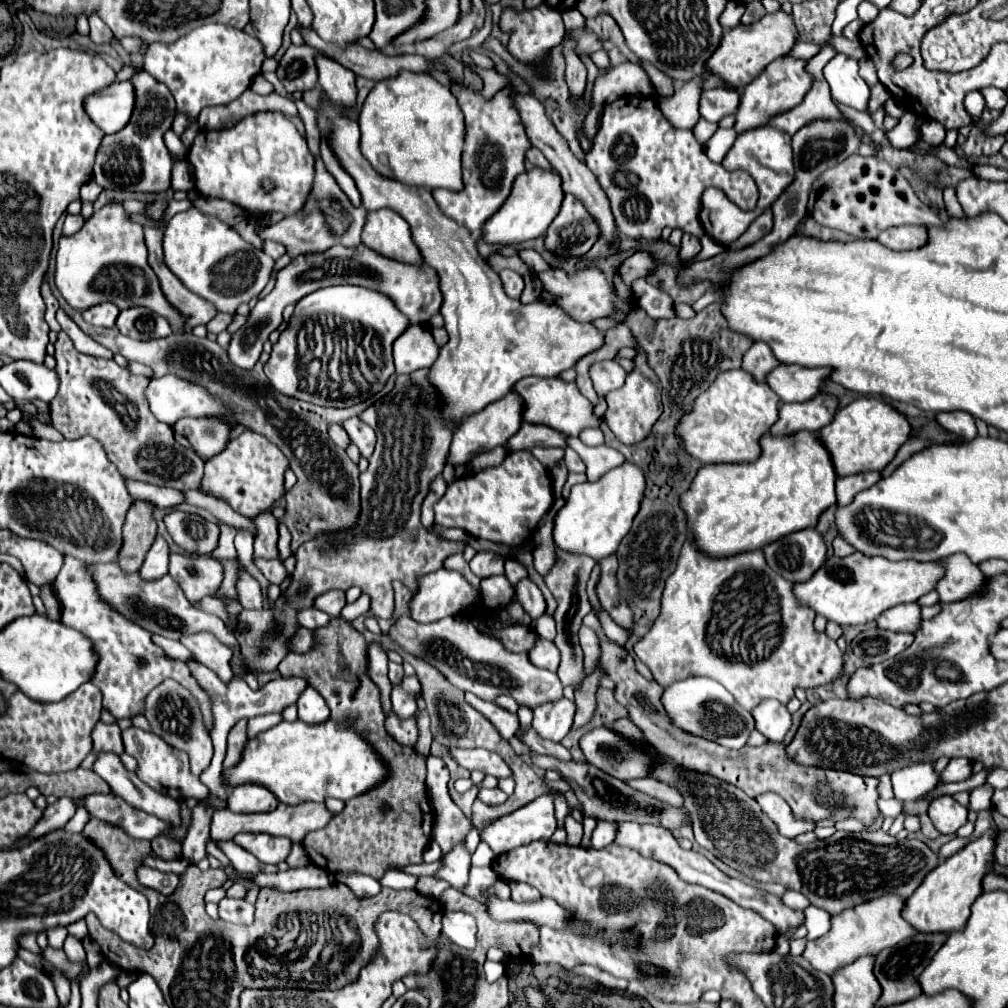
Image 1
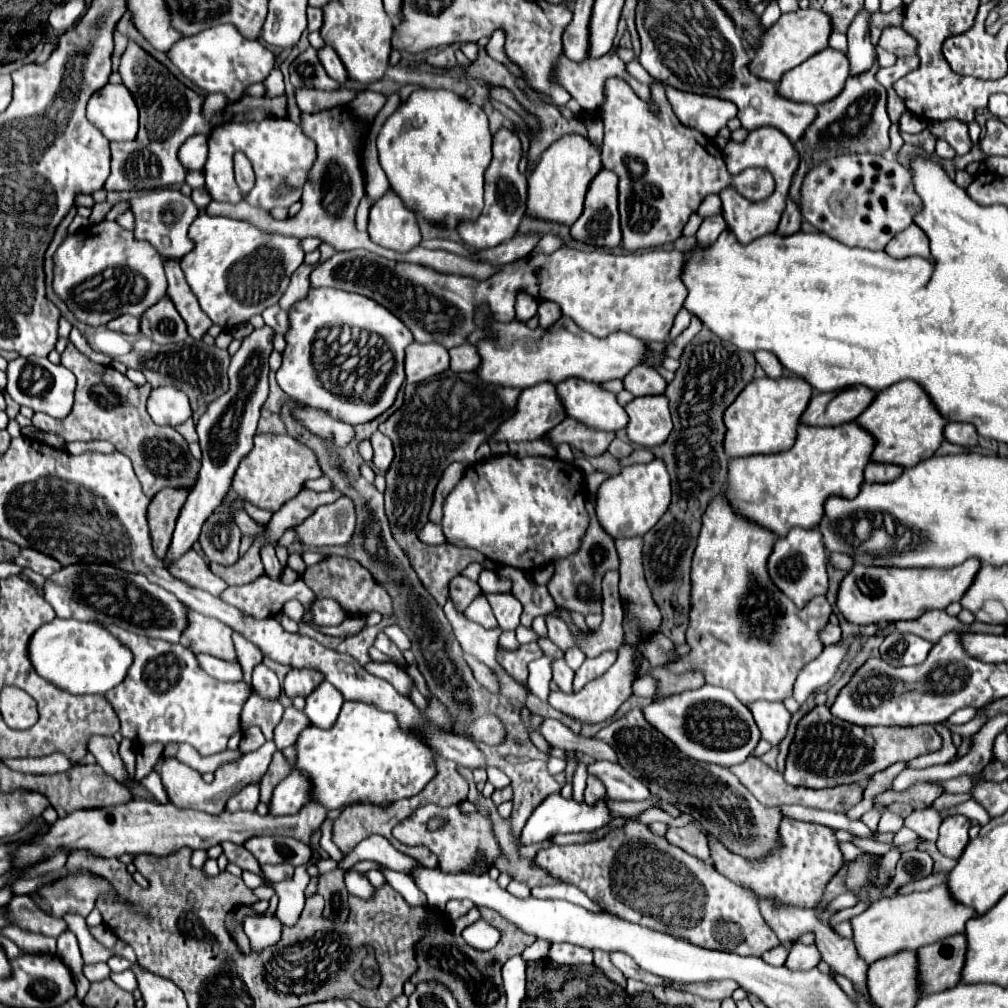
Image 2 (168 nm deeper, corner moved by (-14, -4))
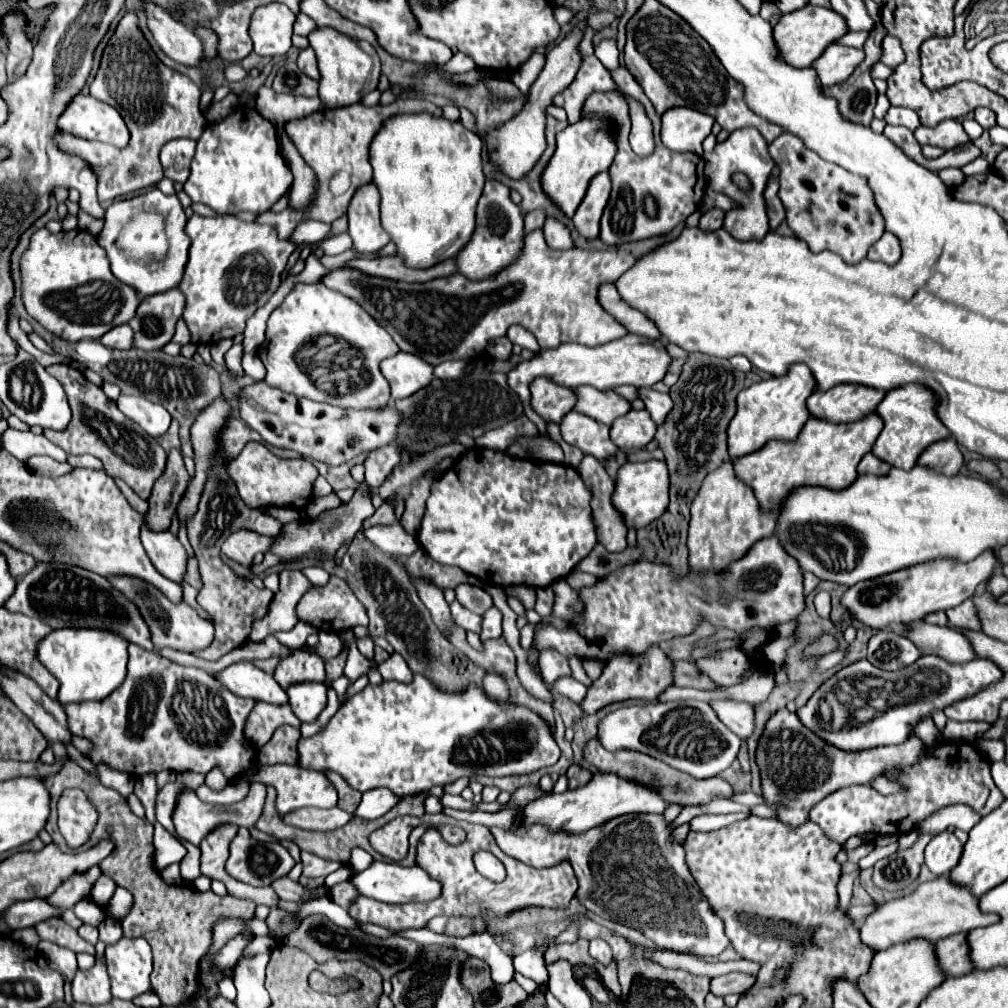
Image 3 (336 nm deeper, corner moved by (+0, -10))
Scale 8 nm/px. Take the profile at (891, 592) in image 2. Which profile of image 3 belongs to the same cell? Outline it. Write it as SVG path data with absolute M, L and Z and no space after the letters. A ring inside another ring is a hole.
M992 550L982 552L972 562L958 562L952 558L936 558L926 564L916 564L912 568L902 568L898 572L890 572L872 580L864 580L854 584L844 594L844 606L856 616L864 626L882 630L892 624L910 624L922 620L926 614L936 610L948 610L964 600L972 598L976 588L988 582L994 574L994 568L1000 564L998 556Z

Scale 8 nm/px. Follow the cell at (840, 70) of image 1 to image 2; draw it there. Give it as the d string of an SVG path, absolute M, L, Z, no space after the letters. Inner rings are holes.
M860 10L854 22L848 28L848 60L850 60L850 76L866 74L874 66L876 48L870 42L868 32L868 12Z

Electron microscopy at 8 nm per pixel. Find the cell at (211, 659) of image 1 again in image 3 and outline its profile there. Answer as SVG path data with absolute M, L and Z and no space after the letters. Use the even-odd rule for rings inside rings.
M108 576L108 582L112 588L116 588L118 592L122 592L128 600L132 600L144 622L150 628L152 634L152 642L156 648L176 648L182 652L196 652L196 650L204 650L208 648L208 644L212 642L212 624L204 618L198 616L198 612L188 606L186 602L174 604L170 602L158 588L154 588L152 584L148 584L146 580L140 580L136 576Z

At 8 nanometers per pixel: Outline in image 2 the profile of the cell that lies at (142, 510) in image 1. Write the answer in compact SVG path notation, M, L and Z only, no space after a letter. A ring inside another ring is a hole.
M166 488L166 490L160 490L148 506L148 526L152 536L152 548L158 558L164 558L168 550L176 518L180 508L186 502L186 496L188 496L186 490Z

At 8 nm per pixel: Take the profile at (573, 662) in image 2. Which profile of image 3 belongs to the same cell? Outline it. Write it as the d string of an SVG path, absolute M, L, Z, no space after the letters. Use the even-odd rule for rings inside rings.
M574 678L560 680L560 684L554 684L554 688L558 688L564 696L568 696L576 704L582 702L586 698L586 692L588 692L588 688L584 684L580 684L578 680L574 680Z

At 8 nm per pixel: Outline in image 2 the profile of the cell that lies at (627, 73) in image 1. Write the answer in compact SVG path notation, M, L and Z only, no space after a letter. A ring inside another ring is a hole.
M606 54L606 56L602 56L602 58L586 60L586 62L582 62L582 64L570 62L566 56L562 56L562 58L558 60L558 70L556 70L556 72L558 72L558 82L562 82L562 86L566 86L566 90L572 94L572 98L578 100L578 104L582 106L582 110L598 110L598 108L604 104L604 100L606 100L606 80L608 80L608 78L622 78L622 80L626 80L626 82L632 86L632 90L638 94L638 98L642 98L642 100L648 102L652 110L656 112L656 106L654 106L651 101L649 86L644 86L644 84L640 84L638 80L634 80L634 78L626 72L624 62L622 62L616 54Z

